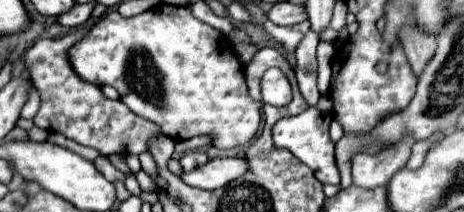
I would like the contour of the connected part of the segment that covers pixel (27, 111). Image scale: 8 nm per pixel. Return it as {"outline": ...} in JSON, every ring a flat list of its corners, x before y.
{"outline":[[30,86,28,90,28,100,22,108,22,118,34,118,34,114,38,112,40,108,40,96,38,96,38,90,34,86]]}

